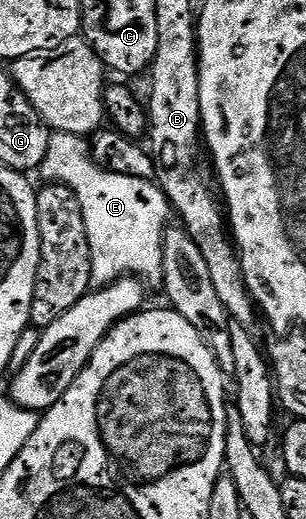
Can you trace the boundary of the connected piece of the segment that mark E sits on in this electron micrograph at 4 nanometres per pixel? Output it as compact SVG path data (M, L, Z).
M56 131L51 132L49 150L43 159L41 175L44 176L44 181L65 184L75 192L81 214L85 218L85 230L89 234L89 250L93 258L92 285L106 286L124 278L138 278L148 285L158 285L162 281L163 236L168 230L167 219L172 219L173 209L167 195L159 189L155 180L129 178L125 174L106 172L90 155L85 154L84 137Z

